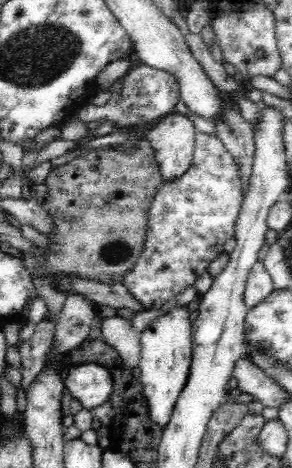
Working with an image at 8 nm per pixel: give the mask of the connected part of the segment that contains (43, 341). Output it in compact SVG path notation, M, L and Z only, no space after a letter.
M54 318L37 323L33 335L19 346L22 375L20 388L25 393L46 364L46 353L50 351L56 323Z

